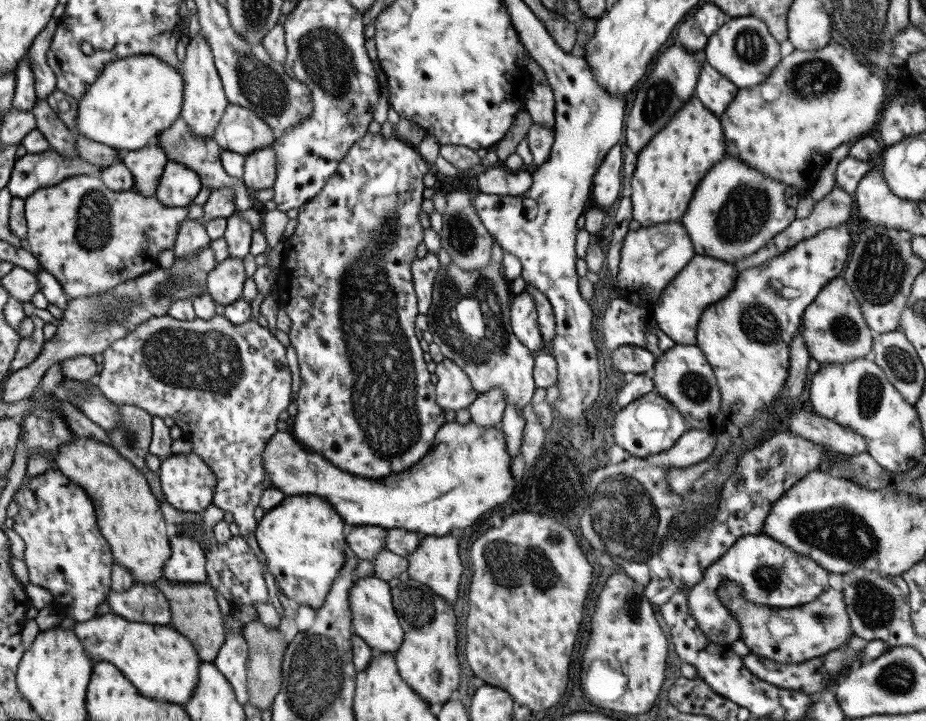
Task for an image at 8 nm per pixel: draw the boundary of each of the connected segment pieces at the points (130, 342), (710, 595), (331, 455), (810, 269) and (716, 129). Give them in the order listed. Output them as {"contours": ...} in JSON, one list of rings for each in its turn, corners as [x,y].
{"contours":[[[[164,314],[148,318],[123,338],[114,340],[101,353],[103,368],[95,375],[95,384],[103,397],[113,404],[127,403],[146,410],[150,415],[173,420],[182,438],[191,443],[190,451],[214,474],[216,481],[211,504],[231,514],[232,522],[238,525],[239,536],[245,539],[255,530],[257,522],[253,510],[264,491],[261,486],[265,476],[262,452],[277,432],[279,414],[291,400],[291,372],[285,353],[285,347],[254,318],[236,325],[217,314],[207,320],[197,317],[177,320]]],[[[762,532],[759,534],[746,534],[745,536],[739,537],[726,551],[725,554],[722,554],[713,564],[709,565],[703,573],[703,576],[699,579],[699,582],[696,582],[690,589],[686,590],[686,601],[687,606],[690,612],[690,615],[693,617],[695,626],[708,638],[709,641],[719,645],[730,645],[732,642],[738,639],[740,636],[739,625],[737,621],[731,616],[731,613],[723,606],[723,603],[718,599],[718,586],[723,581],[731,581],[736,584],[737,587],[741,589],[743,593],[743,598],[745,602],[753,602],[753,604],[764,604],[769,608],[777,609],[788,609],[789,607],[796,607],[807,602],[815,600],[822,592],[825,592],[829,588],[829,576],[828,572],[822,567],[819,566],[816,562],[813,562],[809,557],[802,556],[801,553],[796,553],[792,551],[790,547],[782,545],[780,542],[777,542],[775,539],[764,535]]],[[[366,133],[363,138],[354,142],[345,157],[336,166],[335,172],[327,179],[323,188],[309,201],[298,208],[296,225],[293,233],[283,244],[284,255],[279,267],[279,279],[287,298],[280,307],[287,313],[291,326],[287,332],[290,346],[295,350],[299,364],[299,378],[301,384],[296,393],[296,414],[293,420],[291,435],[301,446],[322,456],[335,468],[366,479],[382,479],[414,465],[420,457],[432,447],[436,430],[446,423],[444,412],[435,402],[434,386],[430,384],[429,372],[422,358],[419,343],[413,333],[415,316],[418,314],[416,296],[411,280],[410,262],[415,258],[415,247],[423,238],[423,228],[417,221],[422,211],[421,191],[424,186],[422,176],[431,170],[430,162],[423,157],[418,149],[407,145],[394,136],[383,138],[380,133],[371,135]]],[[[847,221],[798,242],[789,250],[759,266],[739,270],[729,294],[707,306],[701,313],[696,326],[694,345],[699,347],[706,362],[711,366],[720,394],[720,405],[725,409],[727,422],[740,430],[749,425],[757,414],[762,414],[766,408],[770,408],[777,395],[781,393],[789,369],[789,343],[801,328],[803,311],[814,301],[819,290],[832,278],[840,276],[844,268],[849,252],[847,250],[852,242]]],[[[691,98],[637,154],[635,170],[629,179],[632,219],[641,227],[679,222],[703,174],[723,158],[723,148],[719,120],[697,98]]]]}

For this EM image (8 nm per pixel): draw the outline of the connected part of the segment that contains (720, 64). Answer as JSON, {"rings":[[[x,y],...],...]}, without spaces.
{"rings":[[[731,17],[731,20],[723,23],[708,39],[702,48],[706,63],[722,74],[738,89],[749,88],[761,84],[774,66],[780,61],[779,43],[769,34],[768,28],[761,20],[754,17]]]}

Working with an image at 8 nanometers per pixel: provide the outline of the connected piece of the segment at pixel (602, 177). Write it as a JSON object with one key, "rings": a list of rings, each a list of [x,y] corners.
{"rings":[[[621,144],[610,148],[603,162],[596,168],[592,176],[591,198],[593,205],[605,211],[620,197],[620,170],[622,165],[623,147]]]}

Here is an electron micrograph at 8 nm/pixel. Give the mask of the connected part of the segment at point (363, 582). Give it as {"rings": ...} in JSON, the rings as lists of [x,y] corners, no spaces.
{"rings":[[[374,576],[356,577],[348,590],[347,598],[351,613],[351,631],[361,638],[373,652],[394,654],[401,646],[403,631],[399,626],[399,619],[395,616],[391,589],[387,581],[379,580]]]}

